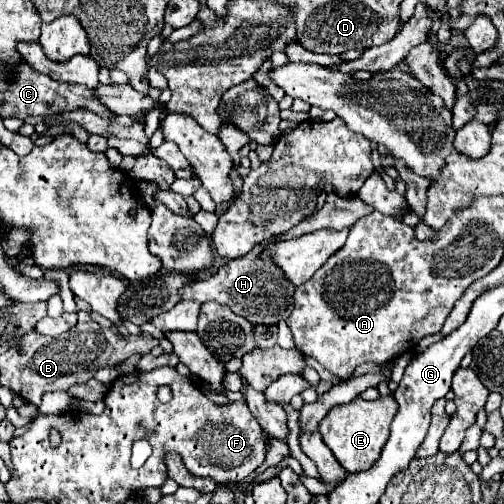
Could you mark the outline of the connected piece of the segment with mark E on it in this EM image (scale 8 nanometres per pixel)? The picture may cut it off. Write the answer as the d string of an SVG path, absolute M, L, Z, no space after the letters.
M385 396L373 402L355 398L349 404L331 408L327 416L319 422L319 432L323 436L323 442L331 448L333 456L339 460L339 464L347 472L361 472L361 470L371 468L375 460L379 458L389 438L389 424L391 424L391 418L395 416L395 410L397 406L395 406L393 396Z

